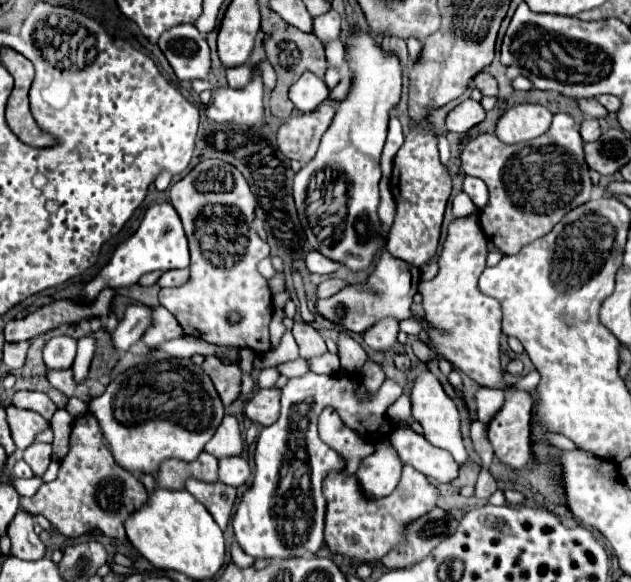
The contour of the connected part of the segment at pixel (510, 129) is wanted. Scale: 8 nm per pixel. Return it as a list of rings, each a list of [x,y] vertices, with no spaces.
[[[518,104],[502,114],[496,126],[496,136],[504,144],[518,144],[534,140],[548,132],[552,112],[540,104]]]

